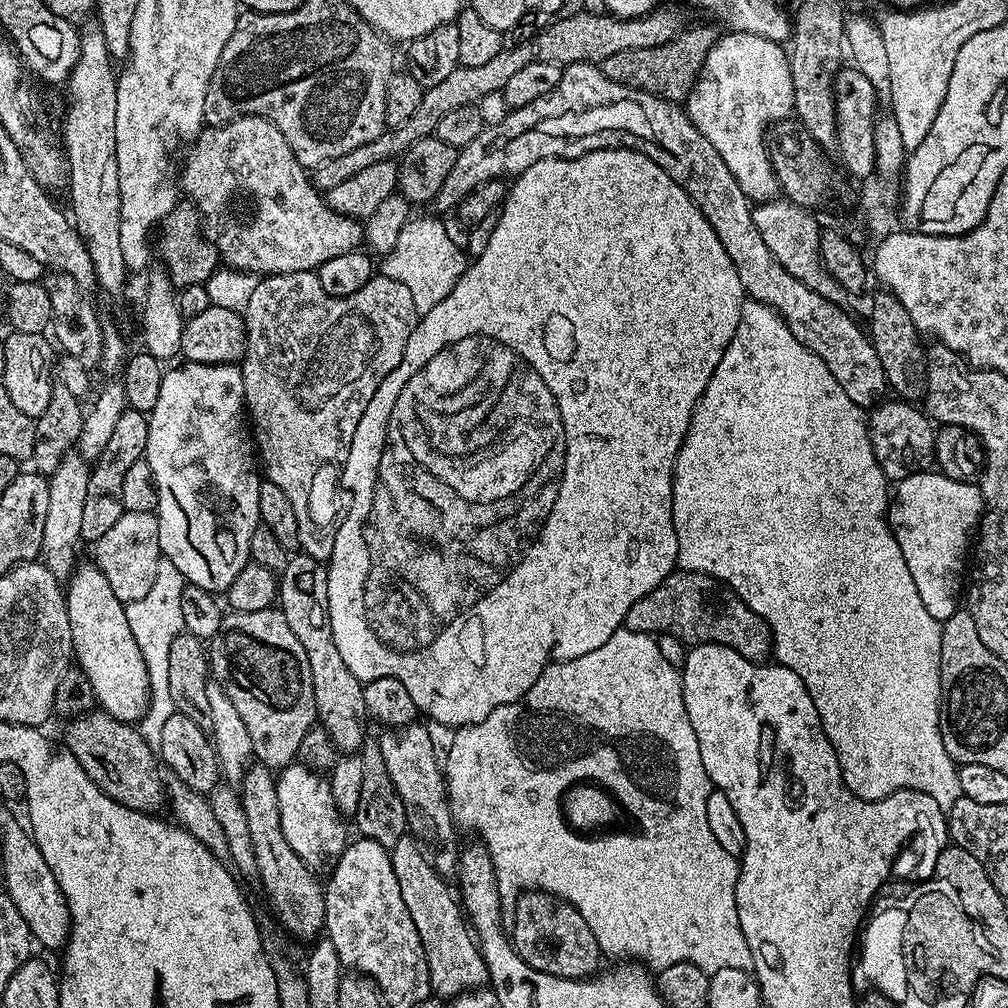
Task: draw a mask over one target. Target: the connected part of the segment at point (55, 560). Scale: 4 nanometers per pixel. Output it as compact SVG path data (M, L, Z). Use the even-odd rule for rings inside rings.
M71 450L65 453L57 469L48 476L50 486L50 503L46 510L46 526L42 529L42 546L39 559L44 568L54 574L61 582L67 581L78 563L76 547L82 544L82 509L86 503L86 486L90 471L89 461L83 459L79 452Z

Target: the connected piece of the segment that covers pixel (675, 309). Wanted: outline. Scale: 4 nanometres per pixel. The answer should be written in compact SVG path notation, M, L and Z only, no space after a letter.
M603 148L594 150L585 156L579 156L573 160L543 160L534 162L519 176L511 181L507 189L504 203L500 208L498 226L494 226L494 234L490 234L490 243L482 255L475 257L465 267L460 281L434 306L434 310L423 313L417 319L416 328L410 334L406 342L406 350L402 354L402 362L390 373L374 390L374 398L370 398L370 406L366 406L366 414L362 414L362 422L358 422L358 430L354 430L354 438L350 442L348 457L344 463L342 484L345 489L352 491L352 501L348 504L348 513L343 513L339 521L332 555L327 557L328 569L328 613L330 614L330 630L334 634L334 643L338 645L338 654L342 654L342 662L346 662L346 670L354 674L361 682L377 680L378 678L398 678L406 690L414 698L414 706L417 713L428 715L429 721L437 720L451 728L467 728L469 724L482 722L486 714L498 710L498 706L506 706L515 700L521 700L534 686L534 682L542 674L542 670L548 667L552 651L556 644L565 644L574 649L575 655L581 656L590 650L598 650L602 642L622 627L626 614L638 598L642 598L654 586L658 586L677 567L676 559L680 553L678 538L672 521L672 475L676 469L676 459L680 453L682 442L688 433L688 427L692 421L692 415L696 409L696 403L702 398L706 390L706 382L710 382L710 374L722 362L722 354L726 346L734 338L740 321L740 311L746 297L742 278L738 278L738 270L734 270L734 262L730 262L730 254L718 242L718 234L714 234L714 226L698 210L698 206L646 154L636 152L632 148Z

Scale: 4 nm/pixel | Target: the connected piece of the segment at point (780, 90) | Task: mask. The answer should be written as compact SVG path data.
M728 30L717 39L712 49L706 54L706 58L702 62L702 70L698 74L698 78L692 82L692 92L686 101L686 111L690 122L694 122L694 126L698 126L698 134L702 134L702 138L706 138L706 142L710 142L710 146L714 146L714 150L718 150L718 154L722 154L722 162L726 162L726 166L730 166L730 174L734 174L734 178L738 182L738 186L742 190L742 194L746 194L749 201L763 202L766 200L777 199L781 195L780 183L776 177L776 171L772 165L772 153L770 151L770 132L768 136L768 127L779 125L781 122L787 121L794 112L794 82L792 81L792 61L789 53L786 51L783 43L768 39L767 36L759 36L753 32L741 32L739 30Z

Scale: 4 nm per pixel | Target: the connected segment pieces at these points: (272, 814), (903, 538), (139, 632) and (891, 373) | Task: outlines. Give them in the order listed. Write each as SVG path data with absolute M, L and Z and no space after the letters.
M259 762L249 764L239 782L238 795L246 810L247 829L253 842L255 875L260 876L265 894L272 899L272 908L276 911L281 926L296 940L315 941L325 931L325 885L316 881L319 880L317 873L308 868L306 862L298 858L298 854L294 854L294 846L290 846L290 842L286 842L286 834L282 834L282 818L278 818L278 790L273 769Z
M939 470L913 472L895 488L896 493L893 496L891 493L887 505L888 524L898 542L898 550L902 550L902 558L906 558L906 566L910 566L910 578L914 578L914 586L918 586L922 606L930 610L930 618L943 622L950 619L962 604L960 583L964 580L964 559L968 556L968 543L971 540L973 543L974 533L986 512L984 496L975 483L958 482Z
M161 559L160 569L154 578L154 586L150 586L144 598L138 598L127 604L125 610L130 630L133 631L138 650L145 660L151 688L148 708L144 712L143 719L139 721L138 727L145 740L153 746L160 743L162 725L166 723L166 718L170 718L170 714L176 712L174 698L170 698L170 642L174 642L176 635L184 631L182 590L185 583L183 574L171 562Z
M880 290L880 293L872 300L870 339L878 354L878 362L882 362L882 370L888 380L889 389L899 399L909 402L923 401L924 392L928 388L926 348L925 345L920 345L921 333L917 332L910 314L906 314L902 302L898 302L898 298L894 298L887 290Z

